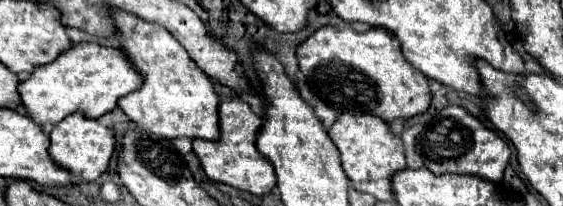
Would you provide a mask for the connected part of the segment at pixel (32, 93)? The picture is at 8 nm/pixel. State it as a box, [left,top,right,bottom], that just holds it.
[19,42,143,124]

